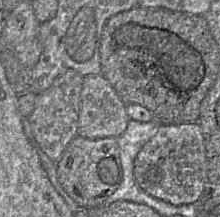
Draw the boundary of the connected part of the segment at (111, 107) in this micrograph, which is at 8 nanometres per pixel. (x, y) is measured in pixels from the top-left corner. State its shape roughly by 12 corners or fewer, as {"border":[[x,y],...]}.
{"border":[[102,74],[83,78],[78,135],[118,138],[126,105]]}

